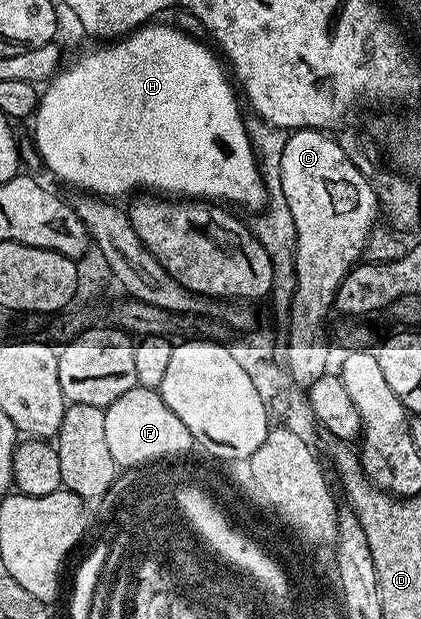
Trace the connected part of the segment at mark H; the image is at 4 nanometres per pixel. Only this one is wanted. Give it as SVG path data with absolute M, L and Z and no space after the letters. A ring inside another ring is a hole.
M150 22L136 28L124 38L102 43L100 45L102 48L93 48L90 52L83 53L78 60L73 60L70 64L68 61L57 75L48 81L44 89L46 92L40 93L35 119L32 121L32 124L34 123L33 140L37 143L37 152L41 155L42 162L63 183L77 188L73 190L80 190L82 193L92 194L98 198L117 198L113 196L125 196L136 188L145 188L141 190L149 194L160 194L165 198L200 198L206 202L224 202L229 206L238 204L241 208L253 208L252 210L266 207L265 181L261 178L261 166L257 162L257 156L249 141L249 134L245 129L245 116L243 111L241 112L242 101L239 99L238 89L222 57L208 43L205 45L203 41L188 36L183 29L157 23L161 22Z

